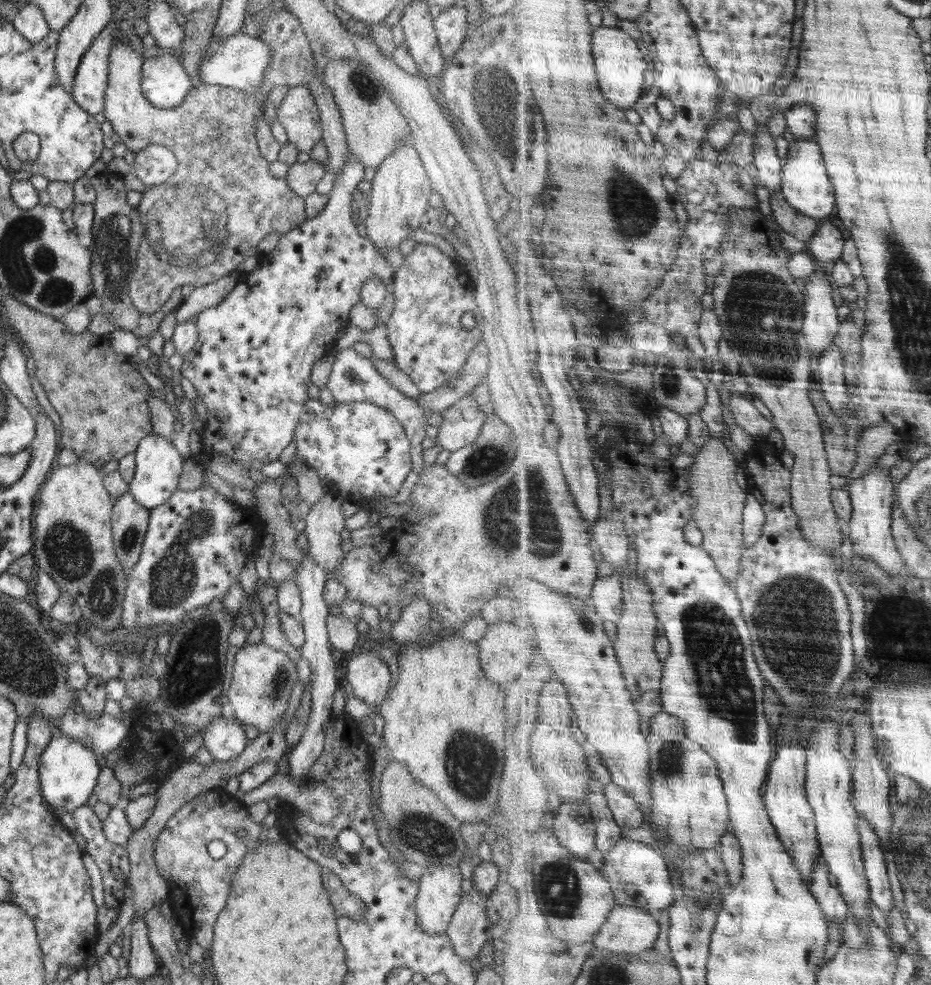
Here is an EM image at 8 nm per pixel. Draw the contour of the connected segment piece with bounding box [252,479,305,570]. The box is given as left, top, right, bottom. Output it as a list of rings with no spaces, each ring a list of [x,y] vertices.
[[[281,479],[262,480],[252,488],[254,507],[257,517],[264,528],[273,536],[274,555],[290,561],[299,570],[305,551],[296,546],[297,532],[291,524],[291,514],[285,508],[282,495]]]

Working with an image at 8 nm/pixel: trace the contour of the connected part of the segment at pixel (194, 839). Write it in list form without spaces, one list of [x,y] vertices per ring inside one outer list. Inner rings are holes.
[[[212,791],[201,793],[200,795],[187,799],[186,804],[180,806],[172,818],[166,822],[166,826],[158,835],[154,842],[154,859],[156,859],[156,867],[160,875],[166,879],[168,883],[170,905],[172,905],[174,913],[179,924],[183,925],[186,938],[185,940],[196,942],[205,950],[210,950],[213,944],[213,927],[216,924],[219,913],[225,909],[226,901],[228,900],[228,892],[234,872],[242,864],[242,860],[248,852],[252,852],[263,842],[260,839],[262,834],[262,826],[260,823],[254,822],[250,813],[249,806],[241,802],[234,802],[232,795],[228,796],[224,792],[219,791],[218,796],[214,796]],[[238,830],[246,830],[244,840],[236,836]],[[212,840],[222,840],[227,847],[227,852],[224,857],[214,859],[208,854],[208,843]]]

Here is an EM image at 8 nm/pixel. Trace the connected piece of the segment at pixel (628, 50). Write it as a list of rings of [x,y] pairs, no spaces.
[[[612,26],[600,28],[595,32],[593,40],[596,70],[605,97],[610,98],[612,107],[624,110],[634,108],[644,94],[648,70],[648,62],[638,47],[638,40],[632,38],[626,30]]]

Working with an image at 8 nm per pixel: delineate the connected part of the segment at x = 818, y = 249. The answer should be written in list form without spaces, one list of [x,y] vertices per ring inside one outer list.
[[[827,221],[810,240],[808,251],[816,258],[819,266],[827,266],[830,262],[837,264],[844,258],[847,242],[838,225]]]

